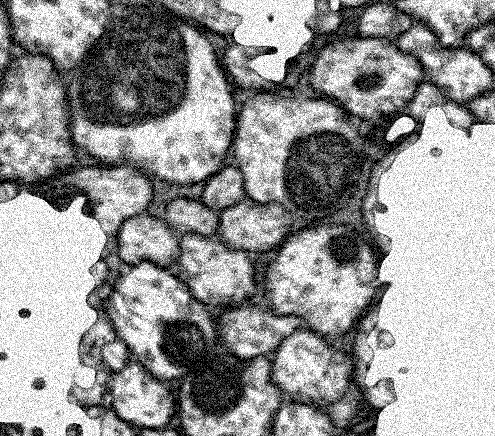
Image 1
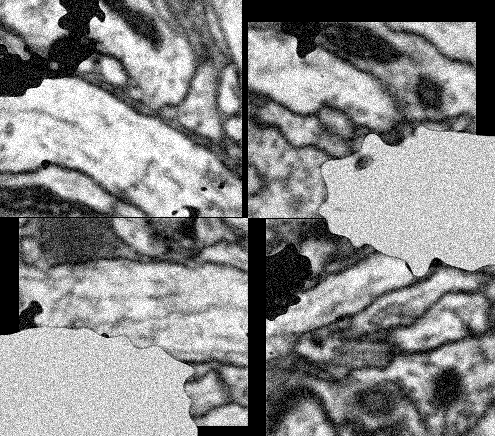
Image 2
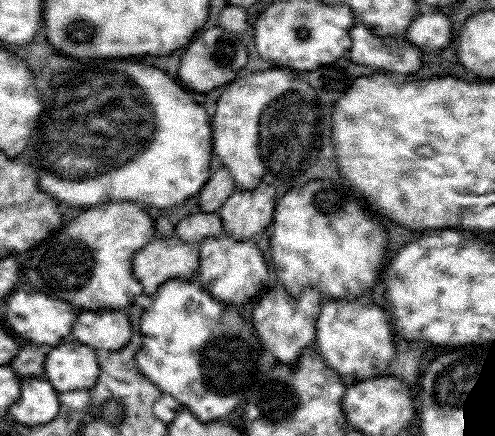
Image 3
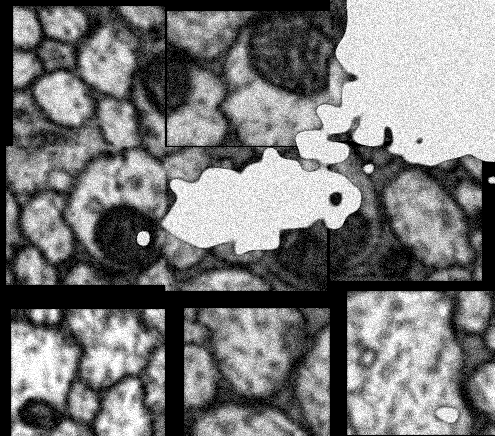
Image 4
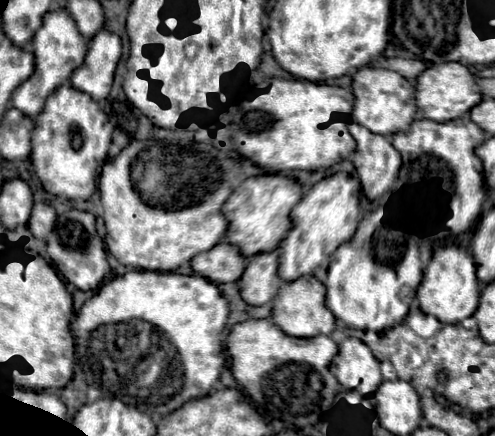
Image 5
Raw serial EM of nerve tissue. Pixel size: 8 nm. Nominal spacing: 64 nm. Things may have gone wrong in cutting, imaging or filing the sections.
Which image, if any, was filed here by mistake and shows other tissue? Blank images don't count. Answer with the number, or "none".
2

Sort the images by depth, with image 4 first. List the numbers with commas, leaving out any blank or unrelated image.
4, 3, 1, 5

